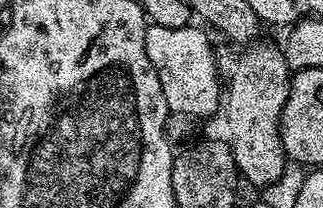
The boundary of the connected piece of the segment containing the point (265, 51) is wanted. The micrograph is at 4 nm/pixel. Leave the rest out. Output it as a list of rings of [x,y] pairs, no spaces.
[[[254,41],[242,49],[245,51],[238,56],[223,94],[223,115],[229,125],[227,143],[233,150],[238,175],[258,188],[275,184],[275,180],[283,176],[287,164],[281,139],[281,113],[283,104],[287,104],[291,77],[284,49],[278,43],[276,46],[273,42],[261,41]]]

